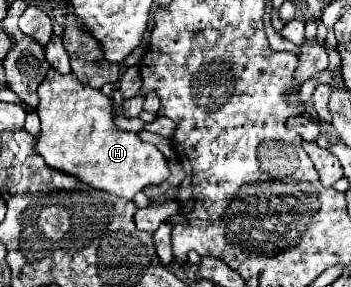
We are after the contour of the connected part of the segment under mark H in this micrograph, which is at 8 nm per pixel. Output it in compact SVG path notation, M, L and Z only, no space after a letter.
M50 69L42 85L38 87L38 97L40 97L40 105L36 113L40 115L40 121L42 121L42 133L36 139L38 141L36 151L44 157L46 165L78 177L80 181L92 185L94 189L106 191L116 197L124 197L124 199L134 199L134 195L142 191L144 187L160 185L170 177L166 157L154 145L140 141L136 133L118 129L112 115L112 101L102 91L80 83L80 79L74 73L62 75L56 69Z

